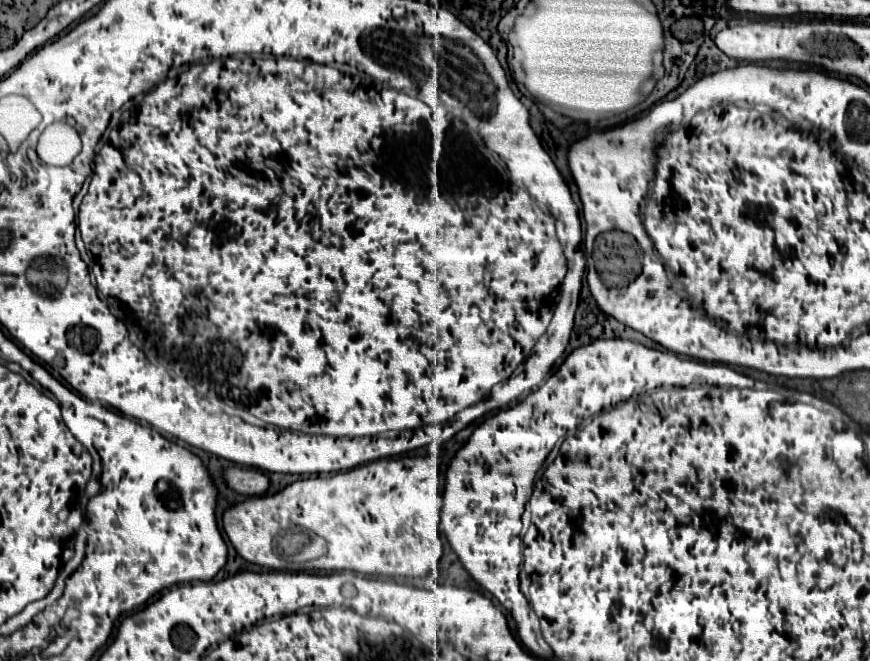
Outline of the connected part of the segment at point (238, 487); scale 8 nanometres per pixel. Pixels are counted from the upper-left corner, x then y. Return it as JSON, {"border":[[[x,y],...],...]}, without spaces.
{"border":[[[228,468],[224,470],[224,476],[226,476],[226,484],[238,494],[262,496],[270,488],[268,476],[255,468]]]}

